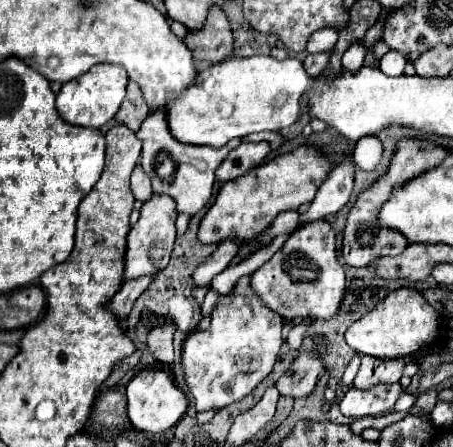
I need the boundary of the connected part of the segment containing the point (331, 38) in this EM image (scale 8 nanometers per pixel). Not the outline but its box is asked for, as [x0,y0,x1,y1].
[307,27,339,53]

